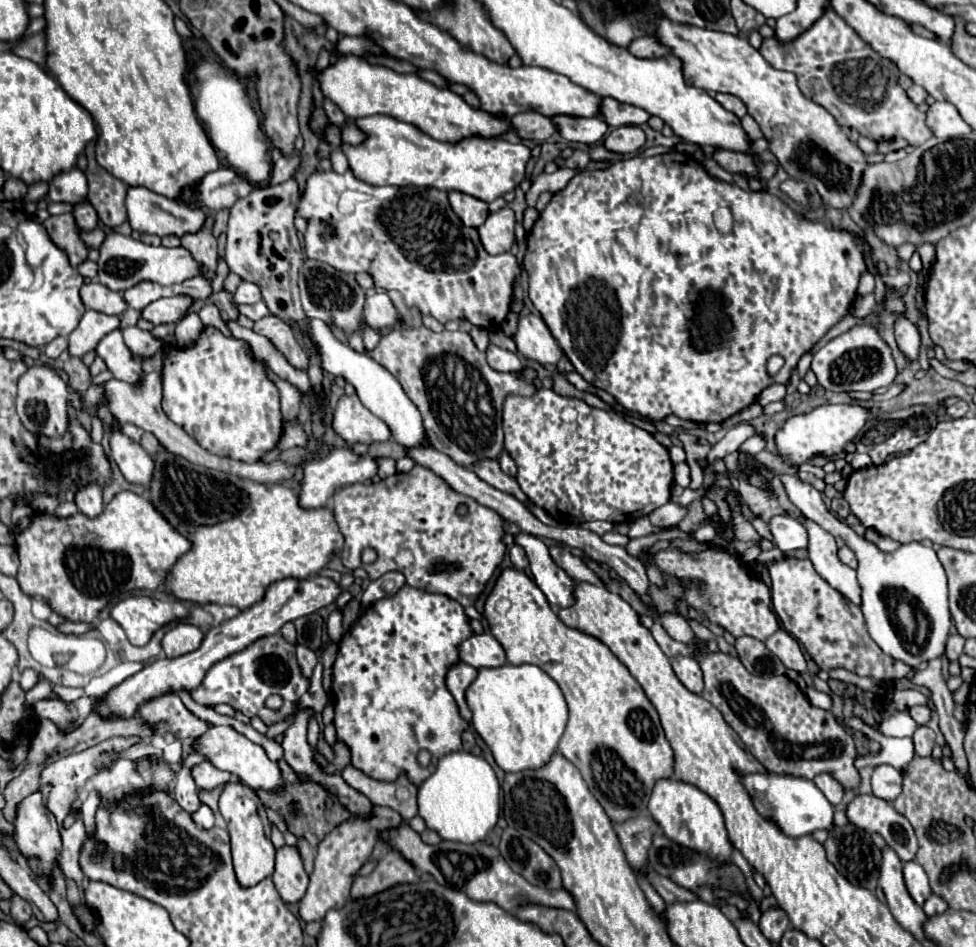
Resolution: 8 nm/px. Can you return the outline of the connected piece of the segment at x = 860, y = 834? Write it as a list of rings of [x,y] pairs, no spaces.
[[[854,825],[834,827],[828,831],[824,849],[828,861],[852,885],[860,885],[870,891],[878,887],[882,853],[874,845],[872,837],[866,837],[866,831]]]

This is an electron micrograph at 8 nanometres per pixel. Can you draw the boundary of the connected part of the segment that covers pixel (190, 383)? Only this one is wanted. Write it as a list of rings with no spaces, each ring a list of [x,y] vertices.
[[[208,325],[190,347],[164,345],[162,409],[200,447],[246,463],[274,449],[282,437],[278,387],[266,375],[268,365],[248,353],[244,339],[226,337]]]

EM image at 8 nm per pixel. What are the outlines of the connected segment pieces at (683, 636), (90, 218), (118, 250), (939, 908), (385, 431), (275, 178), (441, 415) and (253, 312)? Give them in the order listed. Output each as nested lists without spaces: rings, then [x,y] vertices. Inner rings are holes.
[[[666,613],[666,615],[658,617],[658,621],[666,627],[666,631],[668,631],[676,641],[690,643],[690,641],[694,639],[694,633],[692,633],[688,621],[682,619],[682,617],[676,615],[676,613]]]
[[[88,201],[76,205],[76,209],[74,209],[74,219],[76,219],[76,223],[78,223],[78,227],[80,227],[82,231],[92,231],[92,229],[96,227],[96,223],[98,223],[98,215],[96,215],[94,207],[92,207]]]
[[[108,233],[102,247],[100,247],[100,259],[98,259],[98,281],[106,285],[112,291],[126,291],[134,287],[140,281],[154,281],[160,285],[174,285],[182,283],[186,279],[192,279],[200,275],[200,263],[192,259],[190,251],[184,247],[152,247],[142,241],[134,241],[132,237],[124,237],[118,233]]]
[[[930,895],[928,899],[926,899],[926,903],[924,903],[924,913],[928,915],[928,917],[932,917],[932,915],[938,915],[938,913],[944,913],[946,909],[948,909],[948,905],[944,903],[944,899],[940,899],[938,895]]]
[[[356,395],[340,397],[332,415],[332,429],[350,447],[356,443],[370,445],[374,441],[388,441],[392,437],[388,425],[370,413]]]
[[[300,153],[292,155],[292,157],[282,157],[276,163],[272,163],[272,175],[270,175],[270,185],[278,185],[282,181],[286,181],[288,177],[296,175],[296,171],[300,169]]]
[[[418,327],[418,329],[392,329],[390,333],[386,333],[386,335],[380,339],[380,343],[378,343],[372,351],[366,351],[366,355],[370,355],[370,357],[376,359],[384,369],[388,369],[388,371],[398,379],[398,383],[402,385],[402,389],[404,389],[404,393],[408,395],[408,399],[418,407],[418,411],[420,411],[420,415],[422,415],[422,423],[424,423],[424,439],[426,439],[426,443],[428,443],[430,447],[434,447],[434,449],[446,453],[452,461],[456,461],[456,463],[462,465],[462,467],[472,467],[472,463],[478,463],[480,459],[496,459],[496,457],[500,455],[500,451],[502,451],[502,447],[504,447],[504,433],[502,433],[502,403],[504,403],[504,399],[506,399],[508,395],[528,395],[528,393],[534,393],[534,391],[536,391],[532,385],[528,385],[528,383],[524,383],[522,379],[518,379],[516,373],[492,371],[492,367],[488,367],[488,363],[486,363],[486,353],[480,351],[480,349],[474,345],[472,337],[470,337],[468,333],[462,333],[462,331],[442,331],[442,333],[434,333],[434,331],[426,329],[426,327]]]
[[[264,301],[254,303],[254,305],[240,305],[240,307],[238,307],[238,311],[240,311],[242,315],[250,317],[252,321],[258,321],[258,319],[262,319],[262,317],[270,315],[270,311],[268,311],[268,307],[266,307],[266,303],[264,303]]]

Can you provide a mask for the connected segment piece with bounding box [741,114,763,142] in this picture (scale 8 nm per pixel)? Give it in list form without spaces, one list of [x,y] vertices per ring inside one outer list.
[[[749,114],[741,119],[741,124],[750,141],[754,142],[763,136],[759,125]]]

